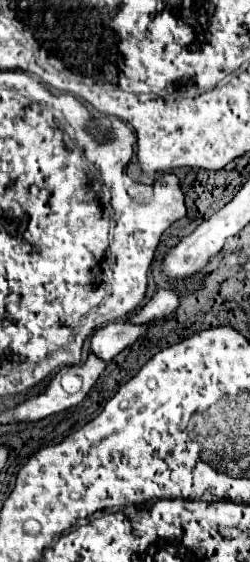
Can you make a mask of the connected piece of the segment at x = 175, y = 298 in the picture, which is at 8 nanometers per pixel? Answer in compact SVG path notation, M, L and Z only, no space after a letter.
M157 289L157 293L151 297L151 301L135 317L131 317L131 323L147 323L151 319L167 317L177 307L179 307L179 291L177 289Z

